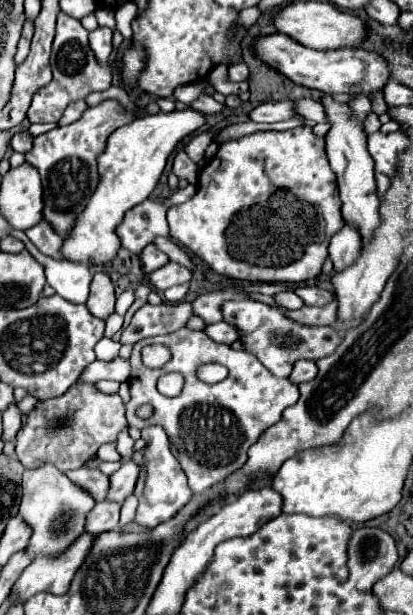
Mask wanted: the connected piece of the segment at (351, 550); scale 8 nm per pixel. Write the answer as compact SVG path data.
M359 527L347 543L349 583L357 591L371 591L397 563L397 547L389 533L373 527Z

